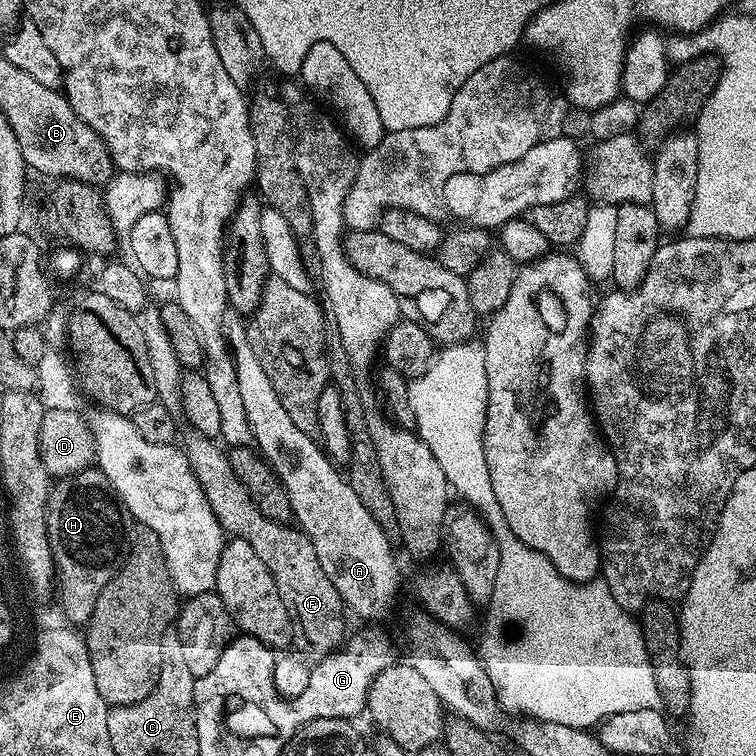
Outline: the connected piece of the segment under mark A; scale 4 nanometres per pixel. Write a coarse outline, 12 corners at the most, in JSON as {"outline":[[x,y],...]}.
{"outline":[[245,325],[226,343],[252,440],[334,590],[380,616],[389,533],[286,414]]}

